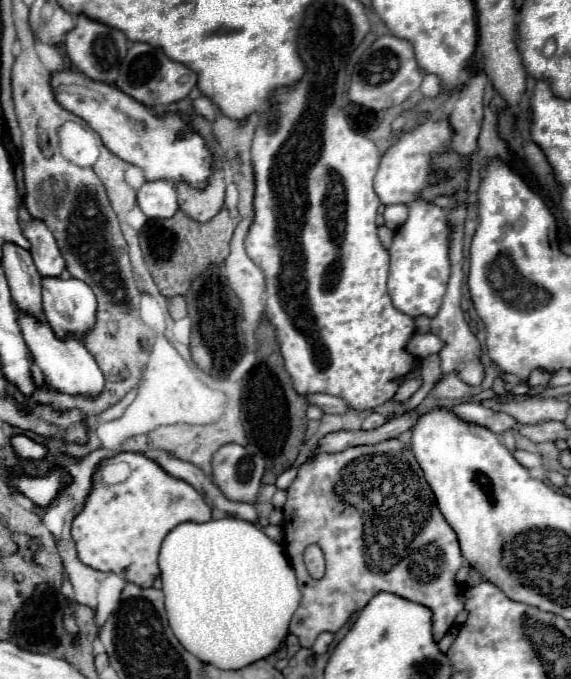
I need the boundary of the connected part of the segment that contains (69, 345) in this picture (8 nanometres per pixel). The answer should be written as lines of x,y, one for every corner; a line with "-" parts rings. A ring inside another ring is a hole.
19,313
19,325
23,331
25,343
33,353
35,363
43,371
43,377
49,389
55,389
67,395
85,395
85,397
97,397
103,391
103,385
105,385
103,373
83,343
79,343
75,337
69,337
65,341
57,339
47,321
33,321
33,317
25,317
25,313

